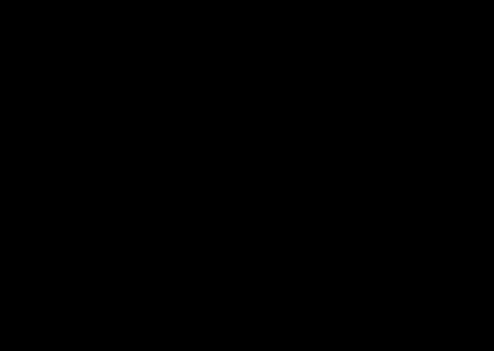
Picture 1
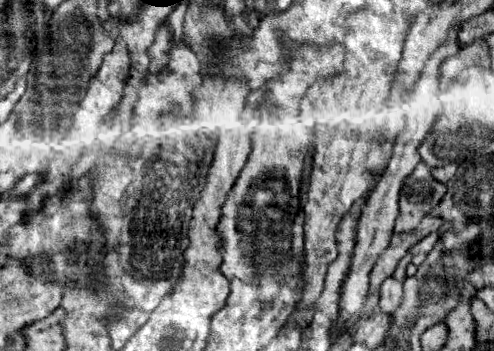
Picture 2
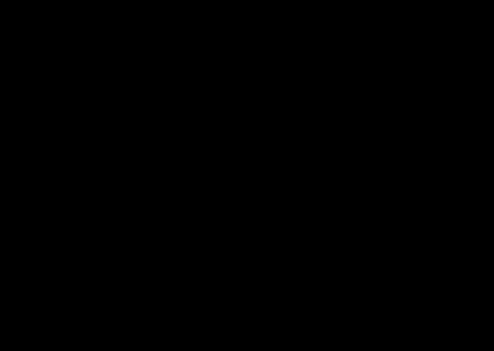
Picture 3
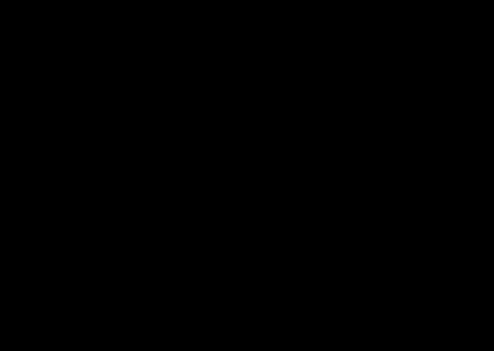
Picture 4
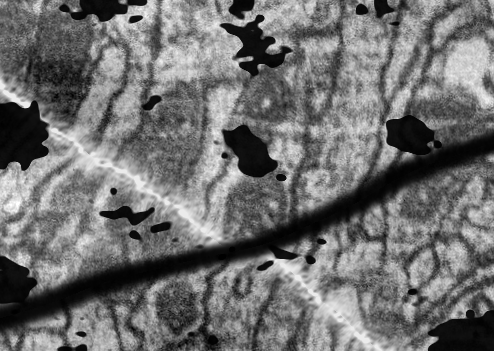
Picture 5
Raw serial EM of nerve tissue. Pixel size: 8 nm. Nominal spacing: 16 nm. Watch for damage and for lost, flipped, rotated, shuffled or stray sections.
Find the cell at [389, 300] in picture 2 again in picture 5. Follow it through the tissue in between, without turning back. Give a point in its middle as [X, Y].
[372, 225]

